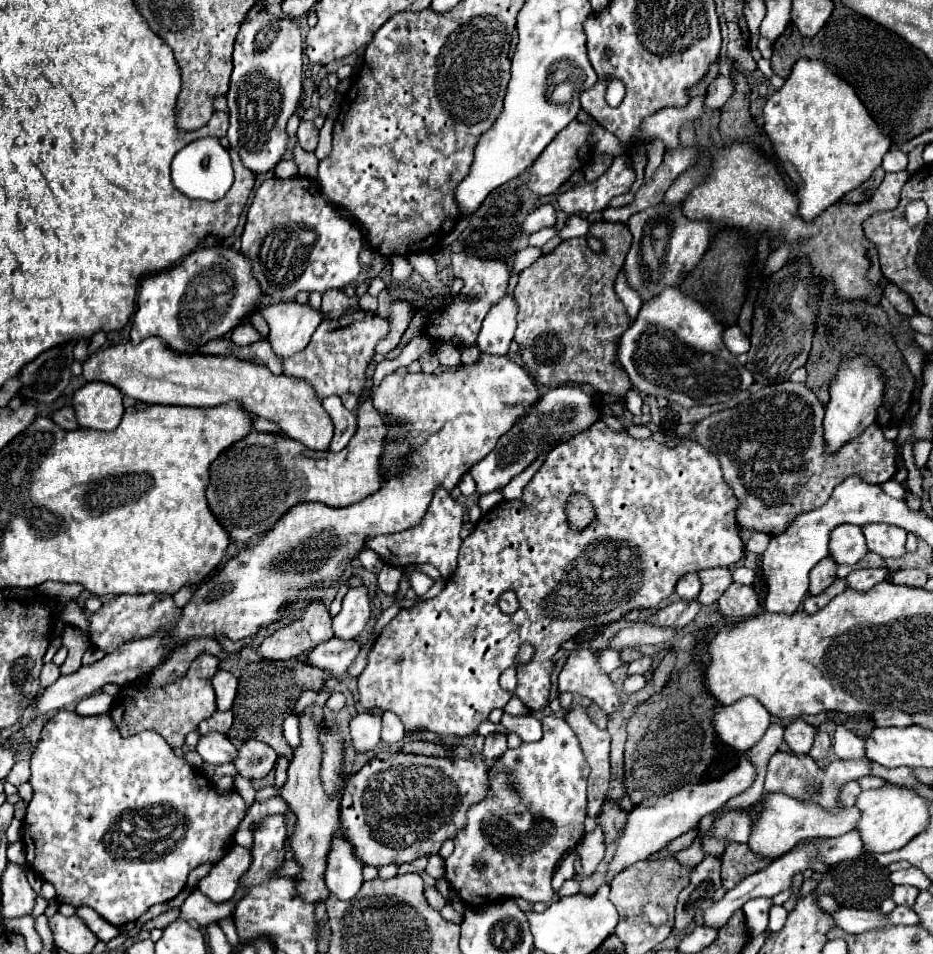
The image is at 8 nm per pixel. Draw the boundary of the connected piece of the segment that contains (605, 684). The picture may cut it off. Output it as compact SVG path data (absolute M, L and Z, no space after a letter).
M577 650L577 652L571 652L561 674L559 674L559 692L571 692L571 694L581 694L581 696L587 696L591 698L593 702L597 702L597 706L601 710L605 710L607 714L615 714L621 710L623 702L627 696L631 696L633 692L641 690L645 686L645 676L639 676L639 674L633 674L633 676L627 676L625 682L623 682L623 690L619 692L619 688L611 682L611 678L601 672L597 666L595 666L595 656L593 656L593 650Z

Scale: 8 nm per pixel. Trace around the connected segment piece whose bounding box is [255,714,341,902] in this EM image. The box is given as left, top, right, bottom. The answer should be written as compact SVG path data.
M299 714L299 746L293 748L293 758L289 762L287 780L281 788L265 787L255 794L255 801L261 802L271 796L279 795L297 816L297 830L291 836L291 846L295 852L295 860L303 866L303 872L297 876L297 890L303 894L307 902L325 900L329 890L323 882L325 872L325 858L331 850L331 842L339 830L339 804L341 804L341 790L335 794L327 794L323 790L323 780L319 780L319 770L323 764L323 746L319 746L319 734L323 730L323 722L317 722L311 714Z

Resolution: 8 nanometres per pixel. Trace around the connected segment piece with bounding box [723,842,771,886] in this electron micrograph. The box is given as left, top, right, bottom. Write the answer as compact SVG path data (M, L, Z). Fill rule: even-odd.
M737 844L727 850L723 856L723 886L737 886L749 874L755 874L769 866L767 858L759 858L747 844Z

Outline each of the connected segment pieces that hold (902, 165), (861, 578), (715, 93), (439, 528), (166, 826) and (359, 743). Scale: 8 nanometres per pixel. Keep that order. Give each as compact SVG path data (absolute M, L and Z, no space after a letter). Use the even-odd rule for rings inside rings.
M889 150L885 154L881 166L885 172L901 172L907 168L907 154L903 154L899 150Z
M861 568L861 570L853 570L853 574L847 576L847 584L853 590L867 592L875 584L887 580L887 576L889 576L889 572L885 568Z
M717 76L711 86L707 88L707 98L705 98L705 106L711 110L719 110L735 92L735 84L729 76Z
M439 486L433 492L433 500L417 526L411 526L403 532L395 532L391 536L367 538L365 546L375 550L387 566L405 568L405 566L429 562L441 572L443 578L449 578L457 566L457 554L459 554L459 546L461 546L459 530L463 526L465 512L467 512L467 508L463 504L459 504L455 498L451 498L451 494L443 486Z
M59 710L53 718L49 718L41 730L37 748L31 758L31 786L33 786L33 800L27 806L27 814L23 820L23 846L25 846L25 858L27 866L37 872L43 880L51 882L57 890L57 902L67 902L71 906L89 906L97 914L101 914L109 924L123 926L127 922L139 920L151 906L169 902L175 898L183 886L187 884L187 876L191 870L201 866L203 862L219 862L225 856L225 844L235 834L239 822L245 816L245 802L239 796L237 790L219 794L213 790L211 782L191 768L185 758L175 756L173 748L167 746L165 738L155 732L139 732L129 738L121 738L117 726L109 718L109 714L101 716L77 716L73 710Z
M371 712L357 714L351 720L349 728L351 728L351 740L353 740L355 752L365 754L377 748L377 744L381 742L381 716L379 714L371 714Z

